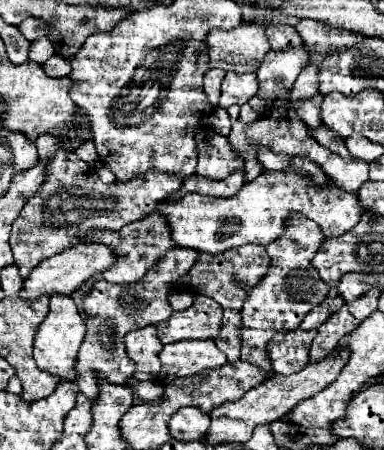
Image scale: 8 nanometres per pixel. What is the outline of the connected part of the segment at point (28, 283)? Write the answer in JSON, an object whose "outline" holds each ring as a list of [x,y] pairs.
{"outline":[[[80,243],[74,247],[68,247],[66,251],[52,255],[48,259],[44,259],[42,263],[38,263],[32,273],[24,279],[22,289],[20,289],[20,299],[38,299],[42,295],[70,295],[72,291],[76,291],[84,281],[88,281],[90,277],[106,271],[108,267],[112,267],[116,263],[116,257],[112,255],[112,251],[106,245],[100,243]]]}

